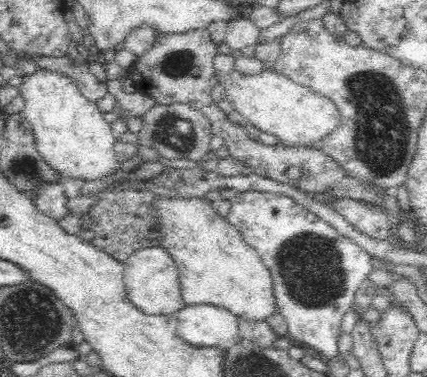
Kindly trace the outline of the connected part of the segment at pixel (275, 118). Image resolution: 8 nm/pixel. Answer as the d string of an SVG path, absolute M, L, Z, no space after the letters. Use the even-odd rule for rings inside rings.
M263 69L256 75L245 76L234 70L229 76L221 76L220 81L223 81L226 98L247 119L247 123L264 133L274 135L283 146L314 147L340 127L340 110L333 100L274 69Z

